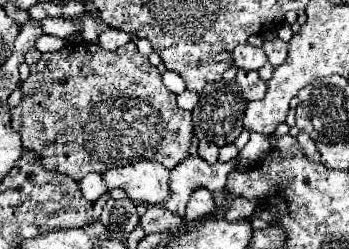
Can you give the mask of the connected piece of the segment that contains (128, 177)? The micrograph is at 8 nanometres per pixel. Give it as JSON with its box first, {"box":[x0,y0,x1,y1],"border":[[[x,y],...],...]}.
{"box":[101,160,169,206],"border":[[[153,160],[111,168],[101,176],[107,190],[121,188],[141,204],[161,206],[169,198],[169,170]]]}

